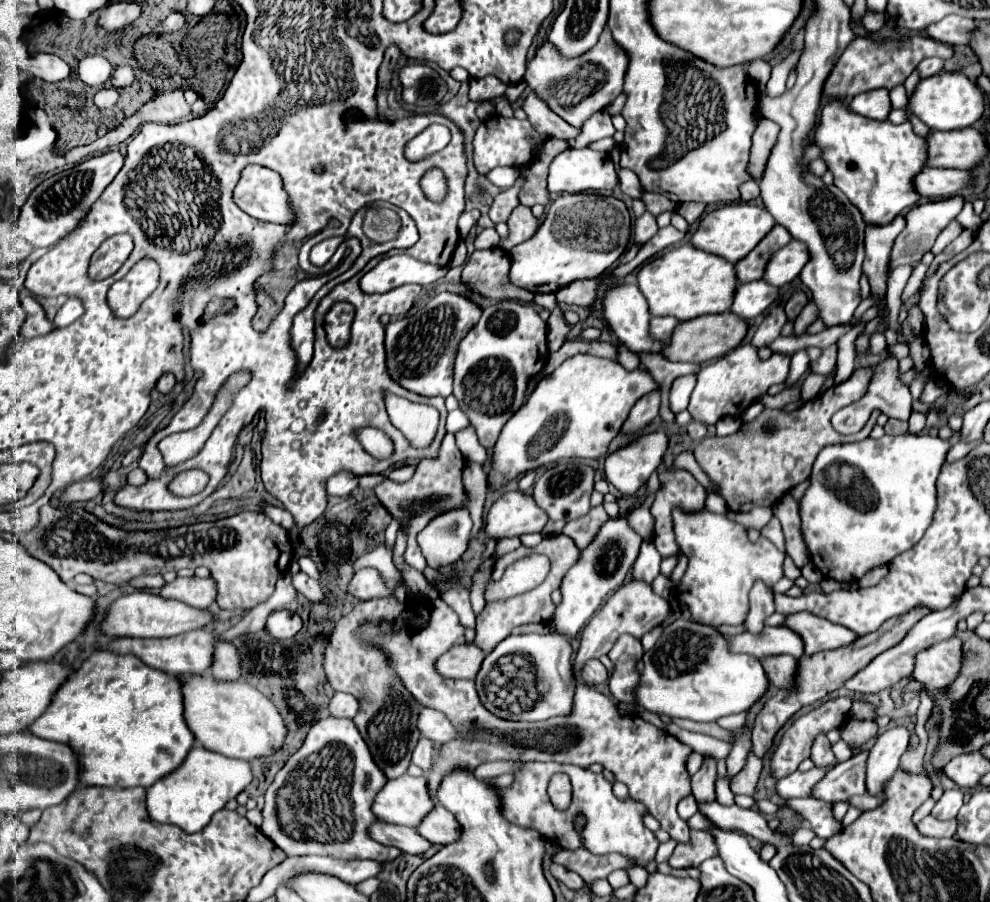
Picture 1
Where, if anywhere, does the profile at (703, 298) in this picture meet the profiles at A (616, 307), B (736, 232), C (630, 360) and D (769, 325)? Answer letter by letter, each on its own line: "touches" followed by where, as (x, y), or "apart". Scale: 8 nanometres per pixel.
A: touches (644, 298)
B: touches (708, 252)
C: apart
D: apart

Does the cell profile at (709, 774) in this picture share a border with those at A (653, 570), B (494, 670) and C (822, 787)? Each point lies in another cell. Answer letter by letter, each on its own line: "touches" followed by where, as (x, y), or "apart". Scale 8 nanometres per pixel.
A: apart
B: apart
C: apart

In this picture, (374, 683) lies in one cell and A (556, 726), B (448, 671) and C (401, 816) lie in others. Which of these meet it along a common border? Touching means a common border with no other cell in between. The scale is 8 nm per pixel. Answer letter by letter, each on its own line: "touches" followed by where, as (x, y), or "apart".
A: touches (362, 642)
B: apart
C: touches (397, 776)

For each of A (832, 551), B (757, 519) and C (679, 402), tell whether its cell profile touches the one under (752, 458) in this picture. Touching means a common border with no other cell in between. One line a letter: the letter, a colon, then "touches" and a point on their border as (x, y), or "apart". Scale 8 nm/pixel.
A: touches (831, 444)
B: touches (751, 510)
C: apart

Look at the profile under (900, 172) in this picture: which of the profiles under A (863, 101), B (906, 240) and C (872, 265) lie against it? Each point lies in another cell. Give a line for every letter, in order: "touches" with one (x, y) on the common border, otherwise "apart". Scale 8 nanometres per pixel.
A: touches (864, 115)
B: touches (912, 207)
C: touches (886, 224)

